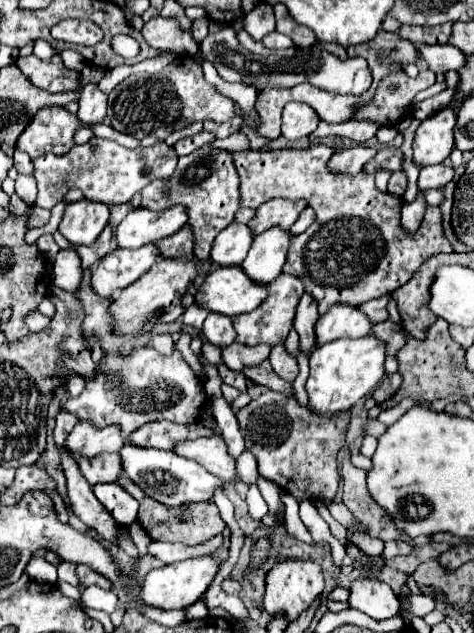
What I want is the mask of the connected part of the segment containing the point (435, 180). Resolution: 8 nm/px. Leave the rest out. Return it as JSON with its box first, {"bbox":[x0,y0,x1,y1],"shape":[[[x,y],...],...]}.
{"bbox":[418,165,454,189],"shape":[[[430,165],[420,169],[418,187],[420,189],[432,189],[432,187],[444,187],[454,179],[454,169],[448,165]]]}

